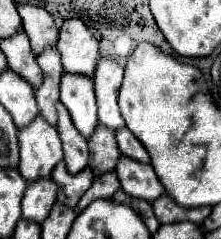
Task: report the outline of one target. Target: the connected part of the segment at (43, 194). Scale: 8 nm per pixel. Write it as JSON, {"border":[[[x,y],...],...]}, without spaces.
{"border":[[[37,179],[27,183],[27,189],[23,193],[21,209],[23,217],[35,223],[43,223],[43,219],[49,215],[53,203],[57,199],[57,187],[53,179]]]}

